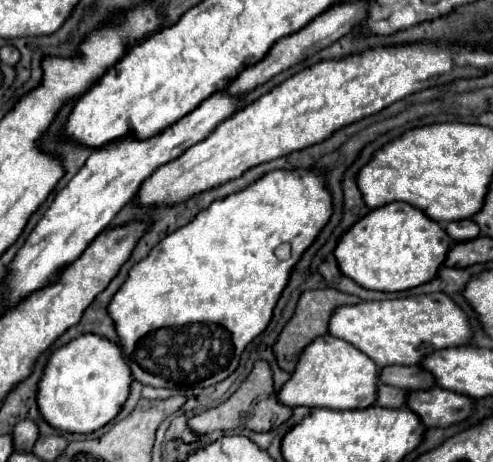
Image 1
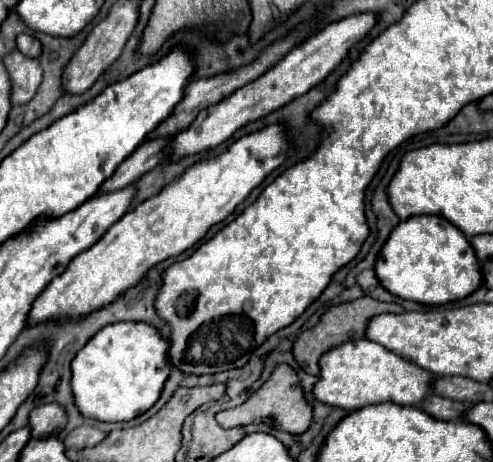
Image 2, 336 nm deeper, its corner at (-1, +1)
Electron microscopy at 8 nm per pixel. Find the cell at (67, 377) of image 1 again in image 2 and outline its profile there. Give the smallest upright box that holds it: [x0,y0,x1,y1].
[71,322,169,422]

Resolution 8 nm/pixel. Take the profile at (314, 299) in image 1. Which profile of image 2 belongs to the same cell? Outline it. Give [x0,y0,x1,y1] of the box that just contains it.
[293,296,403,376]

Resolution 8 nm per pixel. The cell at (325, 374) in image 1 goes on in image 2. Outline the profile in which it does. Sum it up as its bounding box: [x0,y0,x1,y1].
[313,338,435,412]

